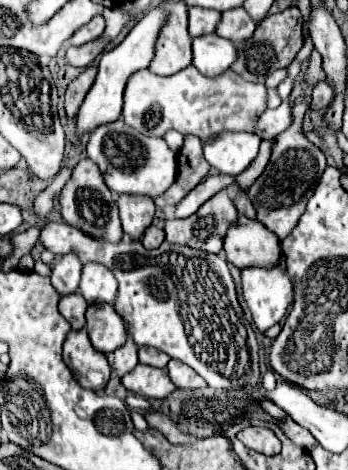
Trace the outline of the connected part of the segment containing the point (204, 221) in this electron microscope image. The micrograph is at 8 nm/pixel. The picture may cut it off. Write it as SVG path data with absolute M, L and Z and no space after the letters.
M223 190L207 200L193 216L183 220L165 220L165 240L171 244L183 244L195 250L219 254L223 250L227 228L235 220L237 208L227 196L227 190Z

